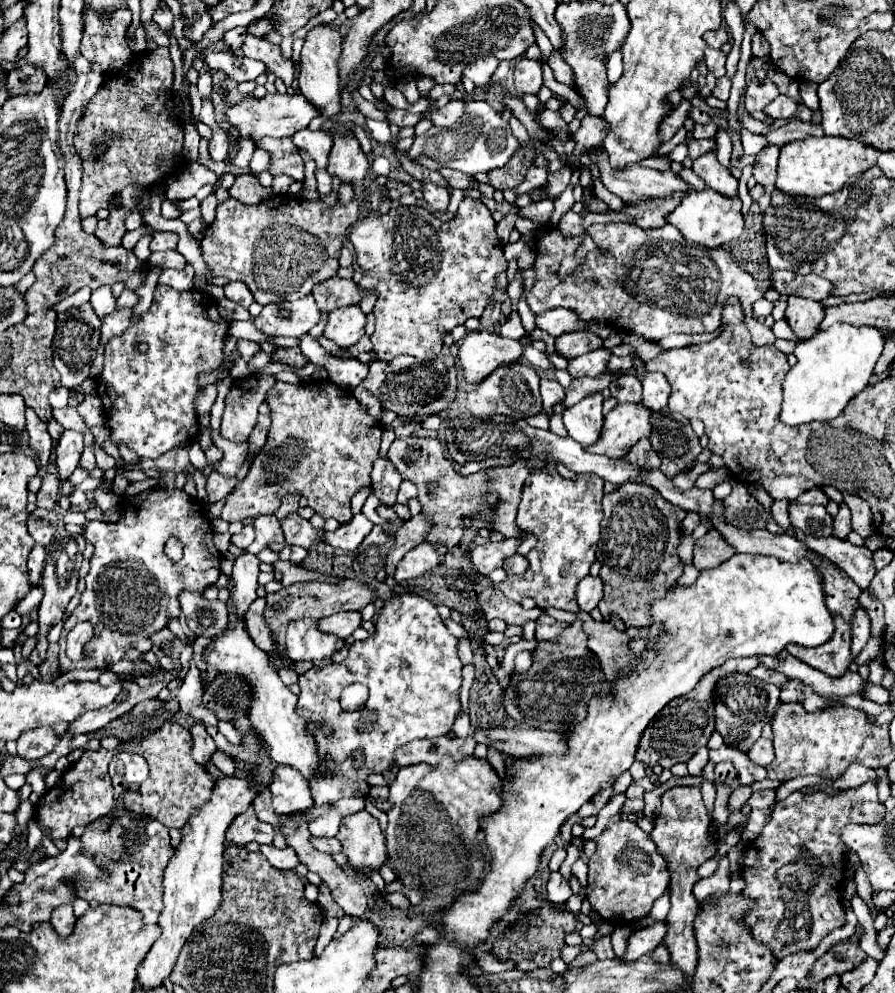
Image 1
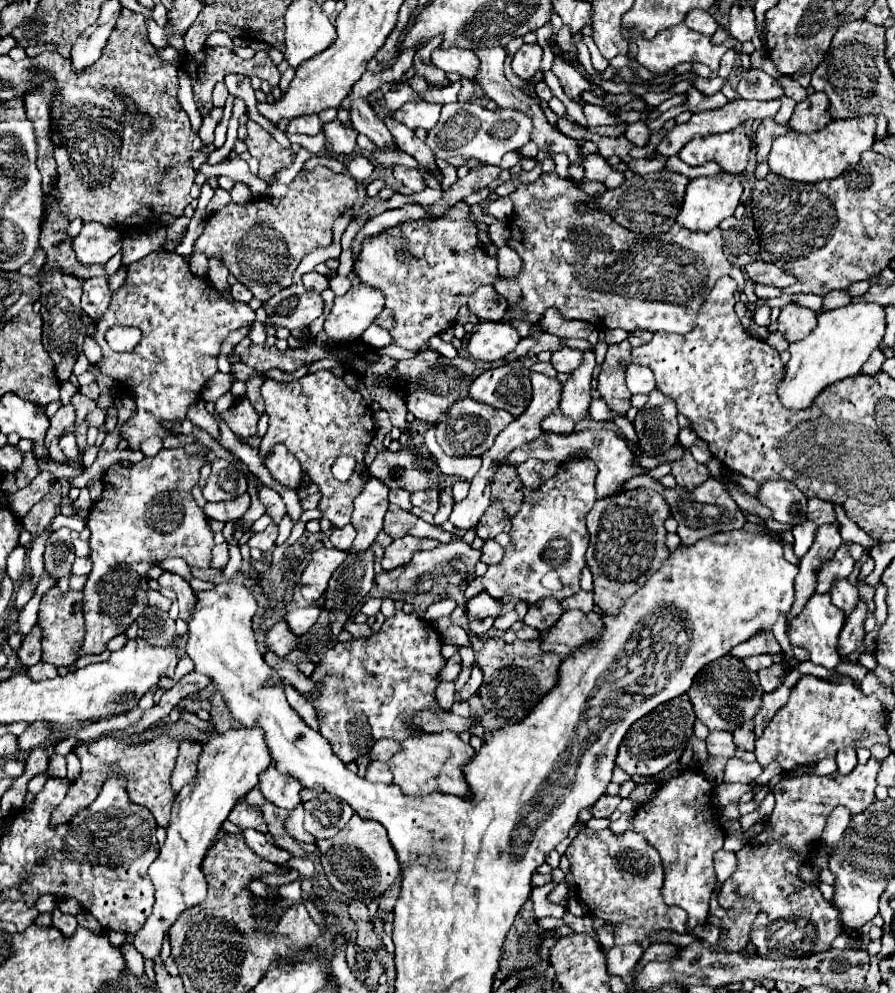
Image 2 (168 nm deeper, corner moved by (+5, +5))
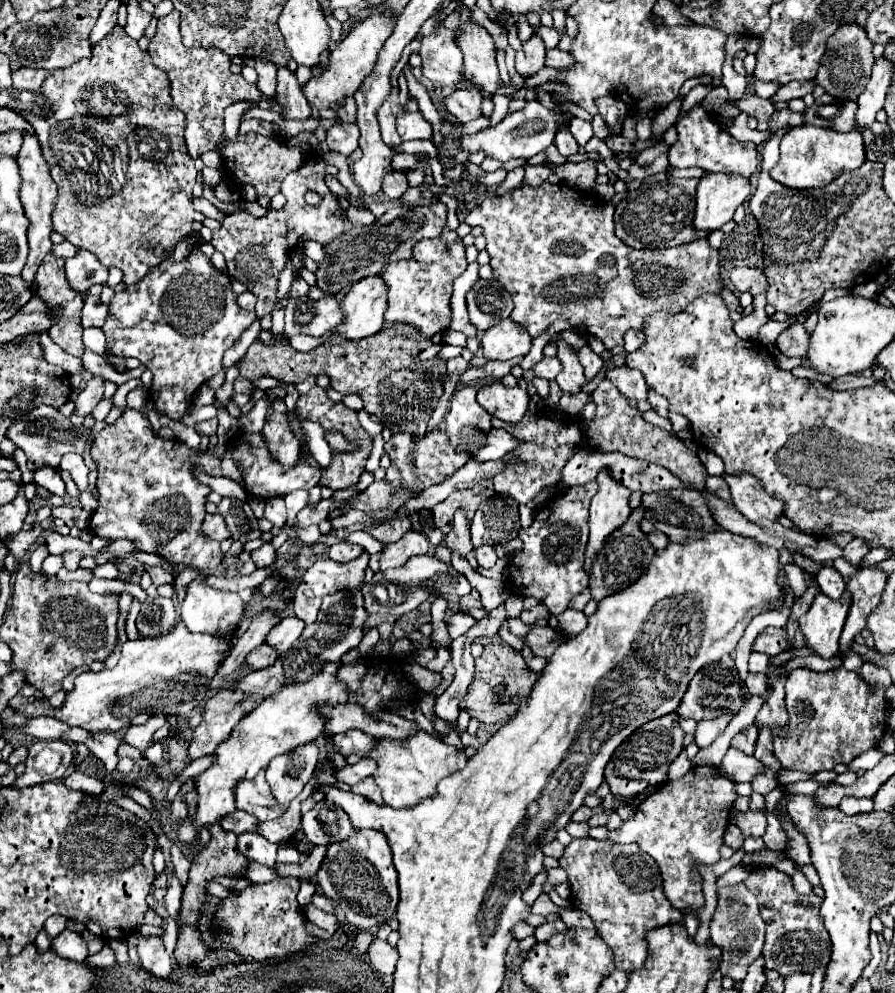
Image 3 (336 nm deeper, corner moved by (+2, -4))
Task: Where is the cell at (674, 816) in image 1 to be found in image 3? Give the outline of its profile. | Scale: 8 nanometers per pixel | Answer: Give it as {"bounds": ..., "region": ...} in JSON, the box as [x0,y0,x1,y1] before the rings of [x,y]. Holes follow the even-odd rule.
{"bounds":[609,767,737,911],"region":[[[693,767],[689,769],[689,773],[685,777],[681,777],[679,781],[669,781],[665,783],[655,795],[651,795],[649,799],[645,799],[635,815],[625,821],[619,829],[609,831],[609,839],[615,843],[637,843],[641,851],[645,851],[647,855],[651,855],[655,859],[655,863],[659,865],[661,877],[663,877],[663,893],[669,899],[669,903],[673,907],[679,909],[691,909],[697,911],[699,907],[703,907],[703,893],[701,893],[701,875],[697,871],[697,865],[703,861],[707,865],[717,863],[719,857],[719,847],[723,845],[723,833],[729,825],[729,813],[731,807],[737,799],[737,793],[733,791],[733,781],[727,777],[721,777],[717,773],[717,769],[713,767]]]}

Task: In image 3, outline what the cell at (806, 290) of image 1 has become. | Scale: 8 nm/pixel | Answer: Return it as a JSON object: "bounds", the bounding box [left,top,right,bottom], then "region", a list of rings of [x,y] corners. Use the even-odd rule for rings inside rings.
{"bounds":[729,267,769,295],"region":[[[737,267],[729,273],[729,281],[733,283],[735,291],[747,291],[751,295],[767,293],[769,283],[763,273],[763,269],[749,269],[749,267]]]}

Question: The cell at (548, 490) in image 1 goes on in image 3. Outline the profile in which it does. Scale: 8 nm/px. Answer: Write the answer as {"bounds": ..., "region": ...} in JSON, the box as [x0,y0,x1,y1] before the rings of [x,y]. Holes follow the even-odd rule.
{"bounds":[509,481,597,615],"region":[[[595,481],[587,485],[569,487],[563,495],[555,499],[553,509],[543,509],[539,513],[549,513],[549,517],[537,515],[533,525],[519,533],[523,541],[523,551],[515,555],[509,563],[511,583],[515,593],[527,597],[543,599],[547,609],[553,615],[559,615],[567,609],[571,597],[581,593],[589,585],[589,575],[583,571],[585,547],[587,547],[587,509],[591,497],[597,493]]]}

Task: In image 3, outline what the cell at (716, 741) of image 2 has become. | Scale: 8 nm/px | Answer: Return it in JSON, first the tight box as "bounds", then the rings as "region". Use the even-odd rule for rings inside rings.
{"bounds":[695,717,731,747],"region":[[[721,717],[721,719],[711,719],[711,721],[699,721],[697,731],[695,731],[695,743],[697,747],[709,747],[717,735],[723,733],[723,729],[729,725],[731,717]]]}

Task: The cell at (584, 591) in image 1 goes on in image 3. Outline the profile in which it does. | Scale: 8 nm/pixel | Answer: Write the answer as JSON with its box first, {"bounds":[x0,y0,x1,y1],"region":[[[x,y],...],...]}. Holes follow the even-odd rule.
{"bounds":[549,609,587,639],"region":[[[567,609],[565,613],[559,613],[555,617],[549,619],[549,625],[553,629],[559,629],[559,633],[563,633],[563,637],[571,639],[575,635],[579,635],[585,625],[587,625],[587,617],[583,611],[573,611],[573,609]]]}

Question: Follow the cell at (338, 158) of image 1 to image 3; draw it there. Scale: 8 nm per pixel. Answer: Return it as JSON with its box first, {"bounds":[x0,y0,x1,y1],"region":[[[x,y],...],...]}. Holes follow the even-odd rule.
{"bounds":[325,123,359,155],"region":[[[337,123],[327,131],[325,141],[331,151],[351,155],[359,147],[359,127],[355,123]]]}

